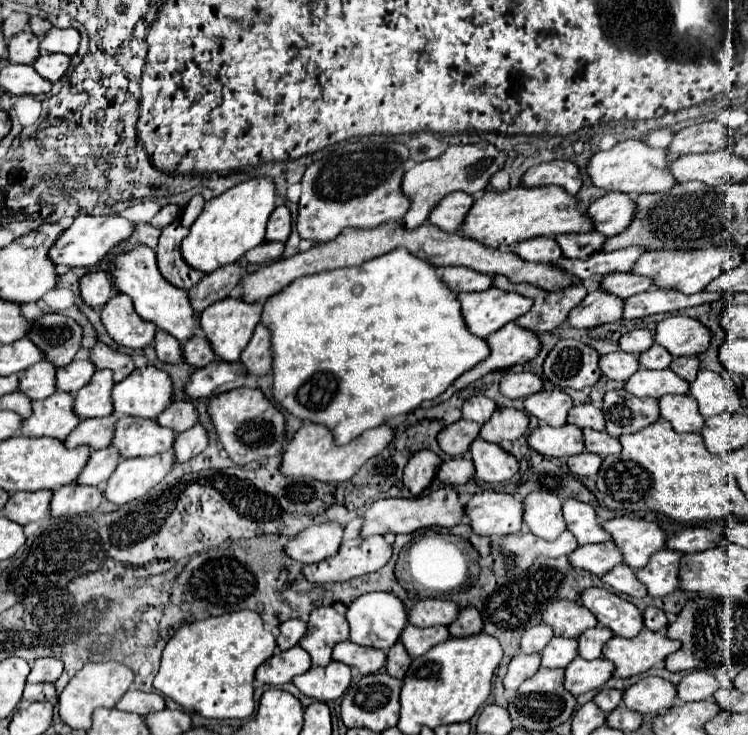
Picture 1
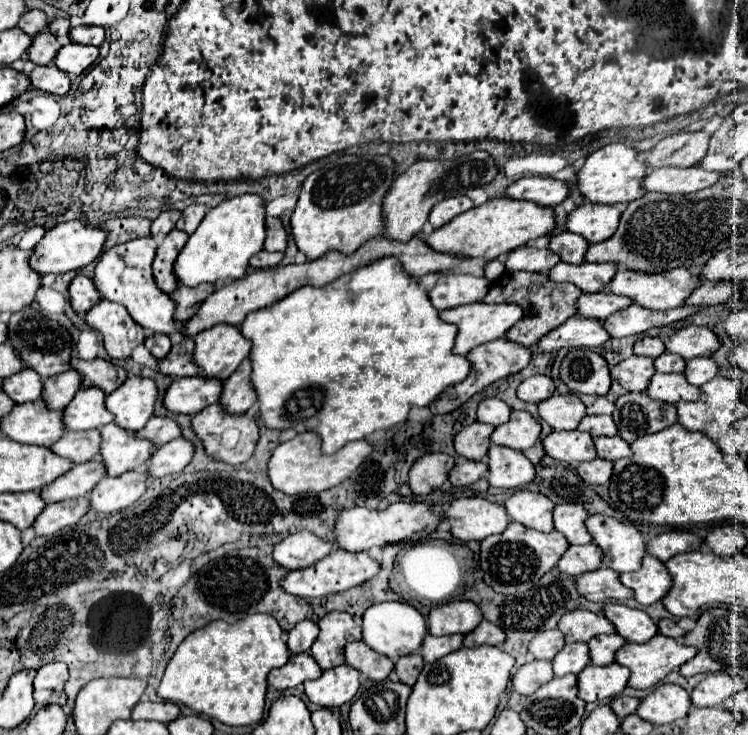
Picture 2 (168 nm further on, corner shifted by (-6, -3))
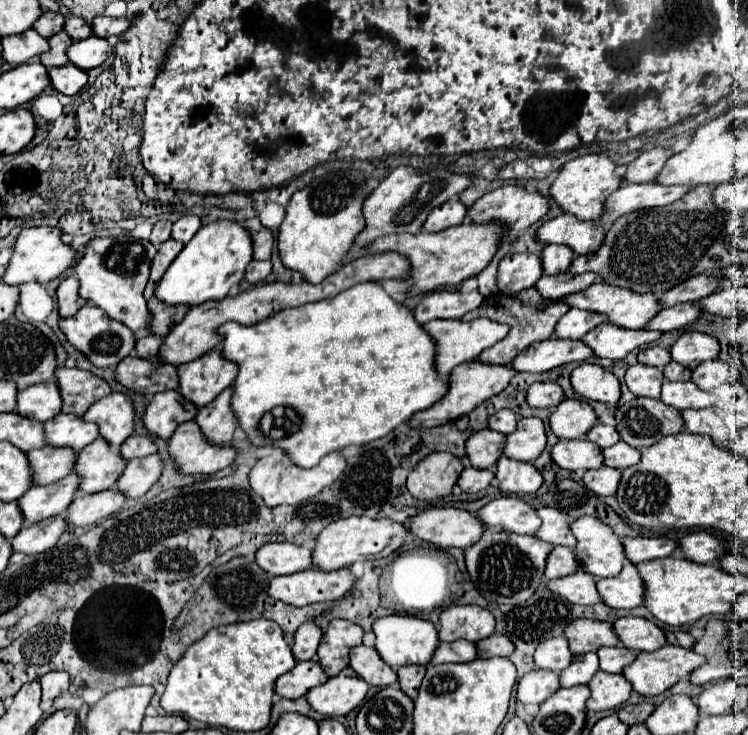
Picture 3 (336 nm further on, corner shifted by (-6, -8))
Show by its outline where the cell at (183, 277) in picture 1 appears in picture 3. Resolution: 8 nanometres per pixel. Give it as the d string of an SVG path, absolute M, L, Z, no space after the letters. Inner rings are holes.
M169 239L159 247L159 251L157 251L157 255L153 259L153 265L151 265L151 277L149 277L147 287L145 287L145 299L155 295L155 289L159 285L161 277L165 275L169 265L175 261L175 257L181 253L181 249L183 249L183 243L175 241L175 239Z

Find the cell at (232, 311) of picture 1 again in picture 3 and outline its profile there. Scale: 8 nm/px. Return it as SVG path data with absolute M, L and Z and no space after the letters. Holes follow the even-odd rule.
M209 351L195 361L179 365L179 393L197 407L211 403L225 387L233 385L237 363L223 357L221 351Z

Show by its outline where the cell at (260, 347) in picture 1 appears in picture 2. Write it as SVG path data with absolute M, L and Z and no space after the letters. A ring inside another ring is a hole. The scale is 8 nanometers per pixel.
M243 360L237 372L233 372L225 382L219 398L219 406L227 414L245 414L255 404L255 392L249 382L251 376L251 364L249 360Z

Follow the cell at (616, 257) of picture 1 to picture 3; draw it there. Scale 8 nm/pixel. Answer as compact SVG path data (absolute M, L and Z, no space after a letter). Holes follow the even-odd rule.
M561 273L561 275L543 275L541 281L537 281L535 289L545 297L545 299L561 299L567 297L571 293L579 293L585 291L589 285L593 285L595 281L599 281L601 277L597 273L581 273L581 275L573 275L569 273Z

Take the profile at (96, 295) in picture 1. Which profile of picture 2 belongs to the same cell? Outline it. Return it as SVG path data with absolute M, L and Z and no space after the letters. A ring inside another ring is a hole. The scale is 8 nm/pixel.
M77 274L71 280L71 284L69 284L69 296L71 296L71 308L77 314L85 314L87 310L91 310L101 300L101 294L97 292L93 280L83 276L83 274Z

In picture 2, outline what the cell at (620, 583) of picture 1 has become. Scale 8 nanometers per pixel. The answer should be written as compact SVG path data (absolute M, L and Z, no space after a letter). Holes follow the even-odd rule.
M597 568L575 580L579 596L589 602L619 602L631 596L629 588L619 582L619 574L611 568Z

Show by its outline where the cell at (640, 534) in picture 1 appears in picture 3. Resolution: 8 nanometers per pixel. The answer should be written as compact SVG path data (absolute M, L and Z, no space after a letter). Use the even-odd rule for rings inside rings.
M581 517L571 523L577 537L577 559L581 567L595 577L617 577L625 563L625 549L613 529L597 517Z

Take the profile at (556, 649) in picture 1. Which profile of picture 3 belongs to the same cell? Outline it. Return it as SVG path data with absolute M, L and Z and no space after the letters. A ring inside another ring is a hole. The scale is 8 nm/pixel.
M595 653L575 655L571 665L559 673L561 687L573 687L573 685L587 685L595 671L599 669L599 661Z

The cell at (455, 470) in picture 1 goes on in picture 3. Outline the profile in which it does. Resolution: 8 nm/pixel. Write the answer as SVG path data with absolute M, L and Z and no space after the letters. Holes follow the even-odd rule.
M467 467L463 469L463 473L459 475L457 485L465 491L465 493L479 493L485 487L491 485L495 473L491 469L475 469L475 467Z

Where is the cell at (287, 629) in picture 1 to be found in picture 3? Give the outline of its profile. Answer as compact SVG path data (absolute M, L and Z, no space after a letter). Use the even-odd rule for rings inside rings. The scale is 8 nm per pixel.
M305 623L297 629L295 633L295 643L293 643L293 655L297 661L307 661L313 659L319 647L319 641L323 637L323 631L315 623Z

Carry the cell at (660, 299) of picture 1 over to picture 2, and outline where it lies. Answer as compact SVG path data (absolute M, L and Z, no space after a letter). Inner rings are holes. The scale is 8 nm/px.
M631 304L619 312L613 312L609 318L603 320L603 328L607 328L607 334L611 338L625 338L625 336L637 336L651 328L661 328L667 324L673 324L677 320L683 320L697 312L697 308L681 306L673 308L669 312L653 312L649 308L641 308L637 304Z

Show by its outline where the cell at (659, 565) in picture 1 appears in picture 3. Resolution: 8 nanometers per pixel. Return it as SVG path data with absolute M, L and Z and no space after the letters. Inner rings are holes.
M625 561L625 569L617 577L597 581L597 589L605 605L613 609L635 609L645 601L645 581L635 563Z

